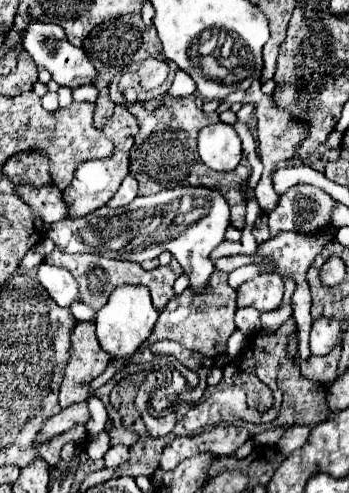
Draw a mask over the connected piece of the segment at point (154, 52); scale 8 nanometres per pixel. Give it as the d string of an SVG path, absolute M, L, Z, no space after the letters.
M123 16L115 18L109 22L103 22L91 30L91 34L83 40L83 50L87 52L89 60L93 62L97 76L93 80L93 86L99 90L99 98L95 102L95 126L103 128L109 118L113 116L115 104L109 98L109 84L117 72L121 72L127 64L135 60L145 60L145 58L163 58L161 52L161 40L157 36L157 30L153 26L145 26L139 16Z

